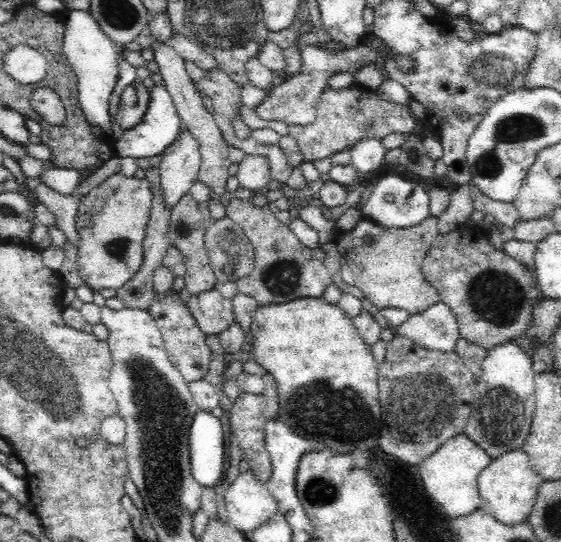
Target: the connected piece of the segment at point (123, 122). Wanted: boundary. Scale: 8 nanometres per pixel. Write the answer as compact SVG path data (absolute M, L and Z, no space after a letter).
M140 78L122 90L118 109L118 123L122 129L132 129L143 122L150 102L150 91Z

